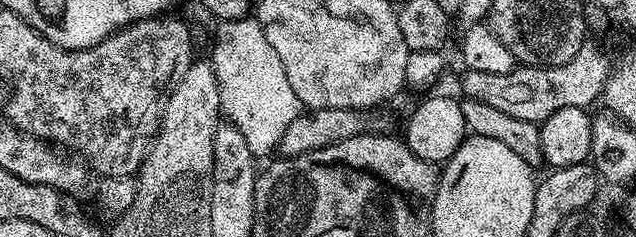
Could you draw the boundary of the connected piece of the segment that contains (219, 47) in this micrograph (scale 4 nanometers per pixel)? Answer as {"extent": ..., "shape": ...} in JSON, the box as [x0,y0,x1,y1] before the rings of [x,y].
{"extent":[208,18,304,157],"shape":[[[257,18],[228,19],[217,26],[214,52],[208,55],[208,62],[216,73],[221,114],[244,133],[244,141],[248,141],[248,149],[252,149],[254,156],[262,157],[277,148],[284,129],[296,121],[304,108],[296,93],[292,93],[284,65],[280,65],[280,57],[276,57],[276,49],[272,49],[268,37],[264,37]]]}

